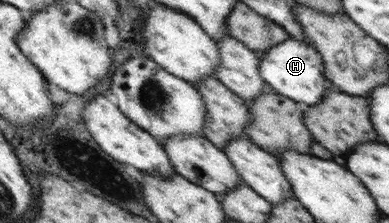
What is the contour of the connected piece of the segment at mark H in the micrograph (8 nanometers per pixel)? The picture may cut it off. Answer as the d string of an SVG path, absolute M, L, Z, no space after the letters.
M282 41L280 45L268 48L258 53L260 57L260 78L269 84L276 94L289 97L301 106L314 105L324 95L325 89L331 86L330 81L324 76L324 62L320 54L307 43L302 41Z

